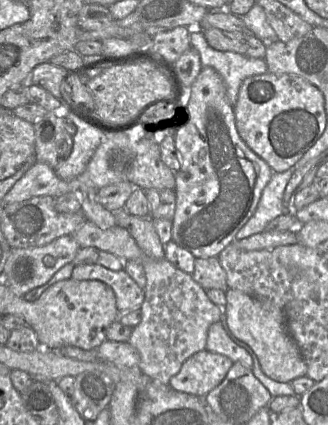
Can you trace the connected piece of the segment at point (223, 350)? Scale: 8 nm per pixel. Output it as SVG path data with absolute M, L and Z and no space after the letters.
M221 321L210 325L208 329L206 349L208 351L222 354L252 370L253 360L247 351L233 342L226 334Z

